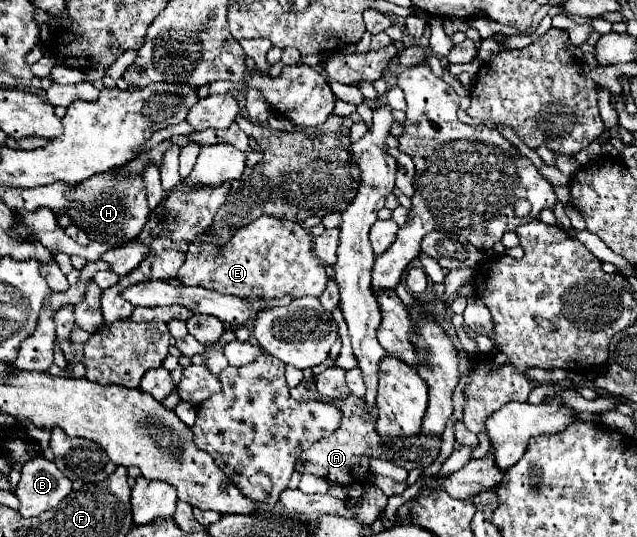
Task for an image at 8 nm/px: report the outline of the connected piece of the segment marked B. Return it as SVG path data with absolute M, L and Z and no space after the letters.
M30 459L22 467L22 479L16 489L22 517L36 517L54 509L72 491L72 481L60 469L44 459Z

